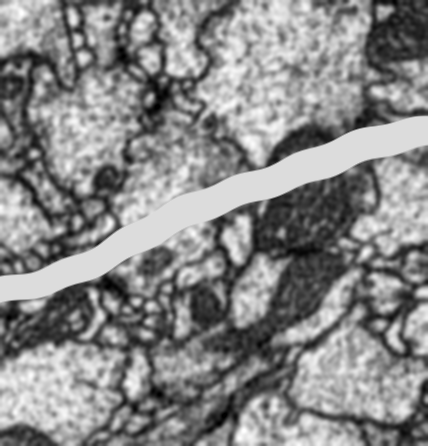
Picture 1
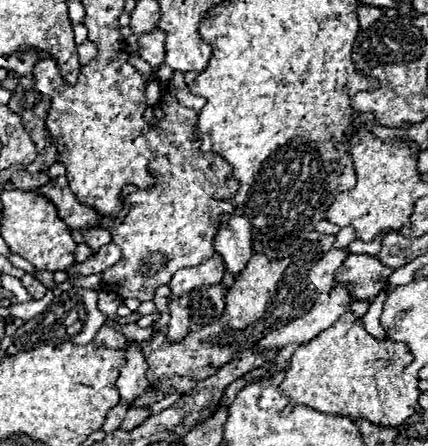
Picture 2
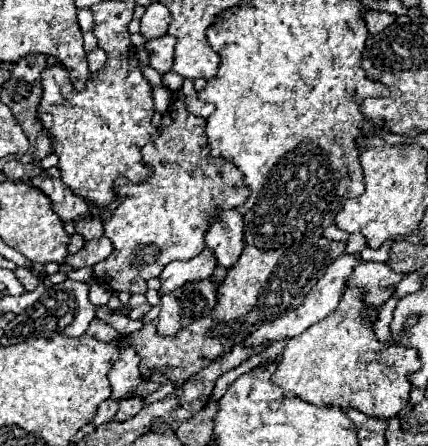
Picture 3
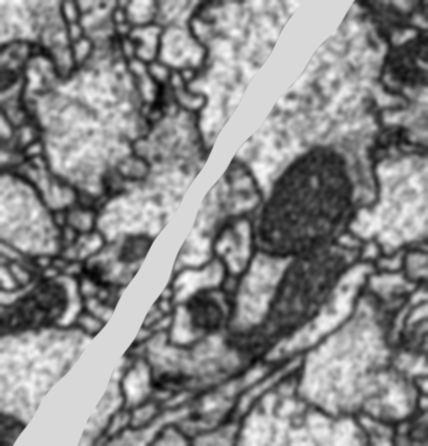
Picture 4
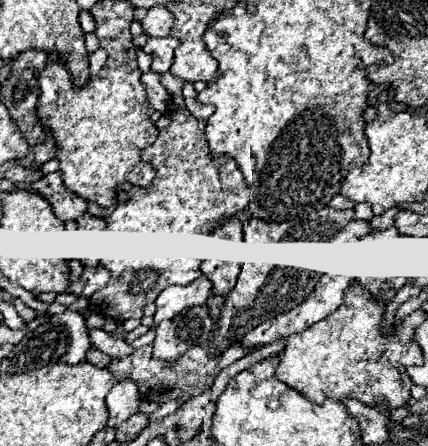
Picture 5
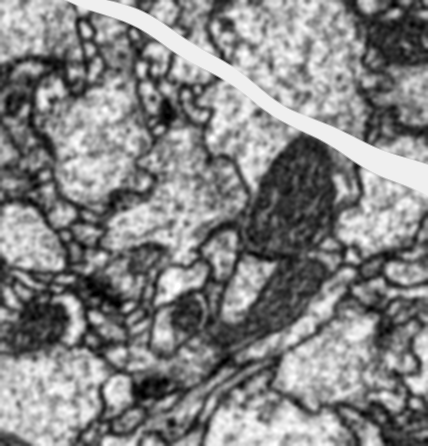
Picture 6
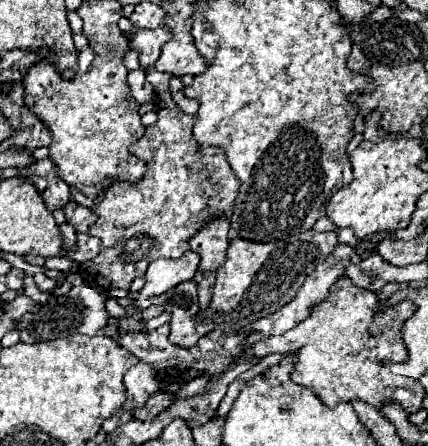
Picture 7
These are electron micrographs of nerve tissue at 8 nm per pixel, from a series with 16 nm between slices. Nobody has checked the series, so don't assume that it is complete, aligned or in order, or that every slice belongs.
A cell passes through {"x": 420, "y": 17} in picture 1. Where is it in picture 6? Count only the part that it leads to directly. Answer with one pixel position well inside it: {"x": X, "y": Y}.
{"x": 410, "y": 51}

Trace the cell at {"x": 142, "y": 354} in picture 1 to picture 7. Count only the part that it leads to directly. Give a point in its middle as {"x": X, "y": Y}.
{"x": 141, "y": 381}

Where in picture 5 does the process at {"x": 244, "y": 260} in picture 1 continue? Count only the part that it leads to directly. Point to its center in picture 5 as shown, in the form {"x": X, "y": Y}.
{"x": 223, "y": 268}

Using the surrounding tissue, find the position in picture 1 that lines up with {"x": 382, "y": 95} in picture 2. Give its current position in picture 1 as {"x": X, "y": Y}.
{"x": 397, "y": 86}

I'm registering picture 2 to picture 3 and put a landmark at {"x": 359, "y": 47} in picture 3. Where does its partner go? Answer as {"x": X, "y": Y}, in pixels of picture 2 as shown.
{"x": 350, "y": 40}

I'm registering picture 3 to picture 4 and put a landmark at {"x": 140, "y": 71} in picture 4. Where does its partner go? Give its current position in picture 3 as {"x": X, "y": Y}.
{"x": 154, "y": 80}

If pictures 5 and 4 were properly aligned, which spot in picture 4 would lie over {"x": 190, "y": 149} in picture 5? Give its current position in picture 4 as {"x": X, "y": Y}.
{"x": 184, "y": 143}

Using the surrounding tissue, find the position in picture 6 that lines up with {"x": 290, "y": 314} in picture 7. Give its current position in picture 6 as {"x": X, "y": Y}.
{"x": 297, "y": 330}

